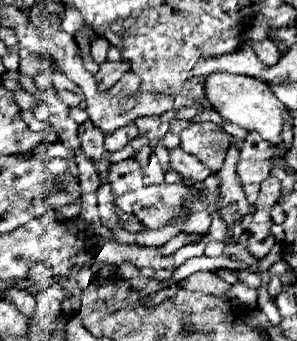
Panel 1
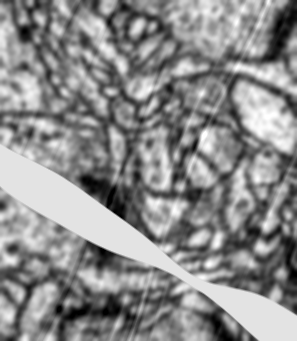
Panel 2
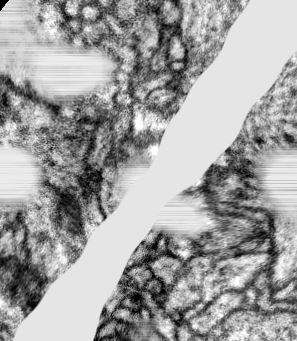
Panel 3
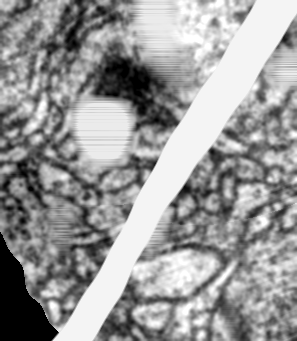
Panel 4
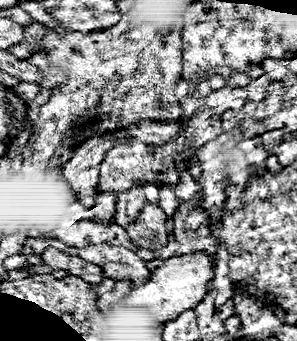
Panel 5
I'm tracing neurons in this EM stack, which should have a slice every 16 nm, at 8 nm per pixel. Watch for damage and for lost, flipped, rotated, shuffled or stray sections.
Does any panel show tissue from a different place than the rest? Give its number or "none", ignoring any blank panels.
none

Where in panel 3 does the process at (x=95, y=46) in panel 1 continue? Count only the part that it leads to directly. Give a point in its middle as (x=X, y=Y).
(x=177, y=50)

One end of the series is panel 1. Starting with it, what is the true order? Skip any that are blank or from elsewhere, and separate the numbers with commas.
1, 2, 4, 5, 3

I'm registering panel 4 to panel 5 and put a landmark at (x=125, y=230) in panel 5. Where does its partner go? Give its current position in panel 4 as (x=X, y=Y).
(x=100, y=196)

